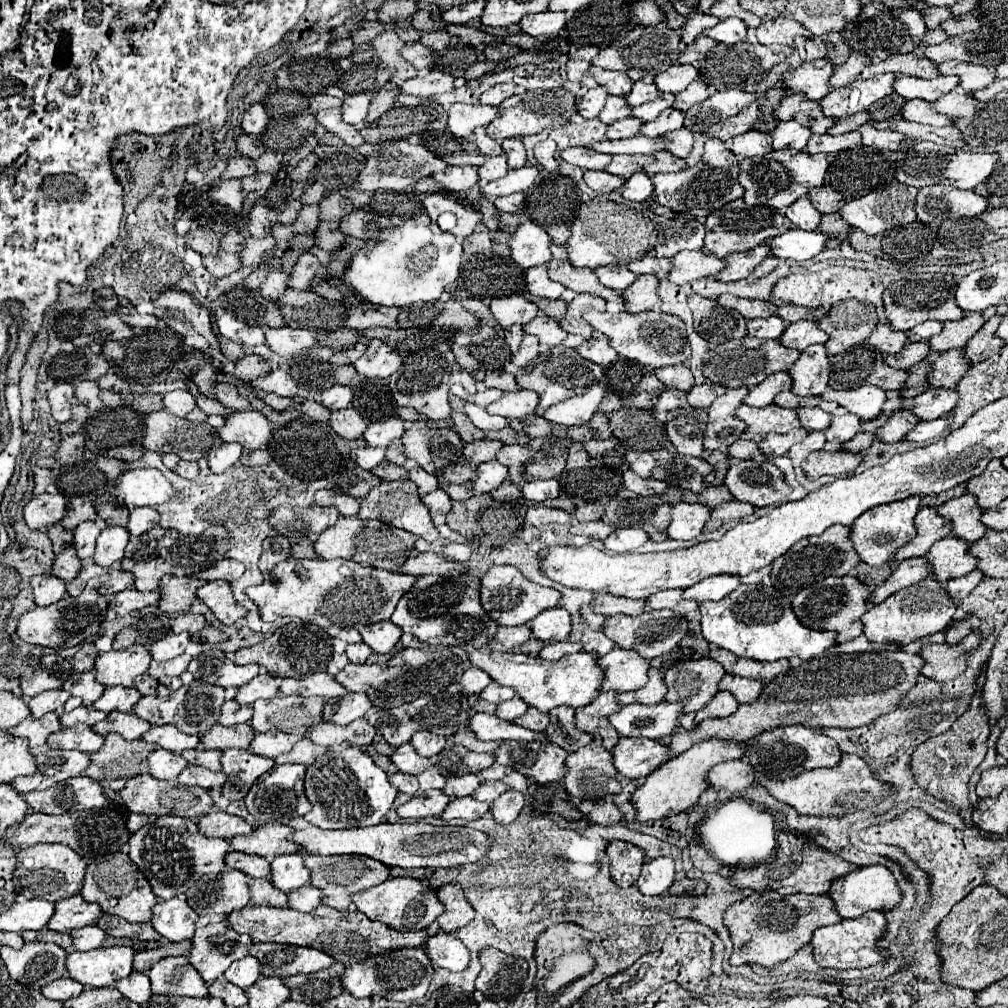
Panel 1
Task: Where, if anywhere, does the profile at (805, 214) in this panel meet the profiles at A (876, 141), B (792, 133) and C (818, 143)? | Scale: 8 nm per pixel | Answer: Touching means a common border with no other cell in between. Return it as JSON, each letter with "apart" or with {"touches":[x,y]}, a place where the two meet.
{"A":"apart","B":"apart","C":"apart"}

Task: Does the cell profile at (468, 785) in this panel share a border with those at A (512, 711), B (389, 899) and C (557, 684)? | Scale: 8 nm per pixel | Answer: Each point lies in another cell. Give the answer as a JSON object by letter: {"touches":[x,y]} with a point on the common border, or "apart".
{"A":"apart","B":"apart","C":"apart"}

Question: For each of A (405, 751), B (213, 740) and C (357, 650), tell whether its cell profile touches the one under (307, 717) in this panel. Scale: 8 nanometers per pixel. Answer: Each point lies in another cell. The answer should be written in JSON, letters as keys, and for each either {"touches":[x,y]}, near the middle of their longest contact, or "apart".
{"A":"apart","B":{"touches":[252,727]},"C":"apart"}

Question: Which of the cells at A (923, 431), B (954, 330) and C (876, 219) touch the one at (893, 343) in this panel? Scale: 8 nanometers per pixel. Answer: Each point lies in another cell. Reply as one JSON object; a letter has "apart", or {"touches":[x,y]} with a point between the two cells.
{"A":"apart","B":"apart","C":"apart"}

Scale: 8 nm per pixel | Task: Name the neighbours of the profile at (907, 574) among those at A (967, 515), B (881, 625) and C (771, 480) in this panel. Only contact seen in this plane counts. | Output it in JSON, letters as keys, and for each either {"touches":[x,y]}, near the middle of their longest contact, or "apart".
{"A":"apart","B":{"touches":[903,588]},"C":"apart"}

